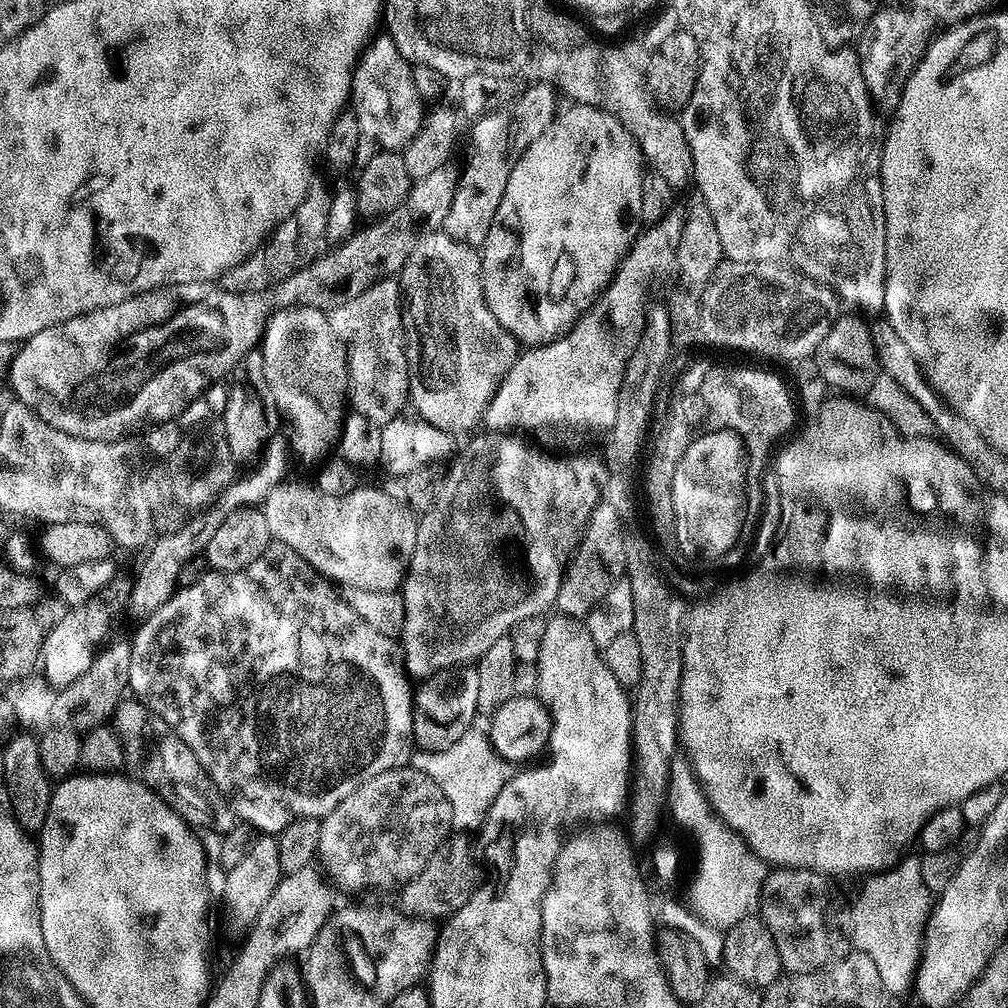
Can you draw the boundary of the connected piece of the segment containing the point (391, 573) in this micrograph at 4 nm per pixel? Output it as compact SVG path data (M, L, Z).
M285 480L270 490L260 509L272 538L290 546L311 568L332 583L344 588L387 592L395 591L403 583L417 542L418 520L405 503L388 495L381 487L361 486L346 495L323 495L313 485Z

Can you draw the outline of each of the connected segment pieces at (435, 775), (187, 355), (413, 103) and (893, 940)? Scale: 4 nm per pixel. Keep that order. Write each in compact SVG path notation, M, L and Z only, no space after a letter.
M476 731L464 732L462 738L458 738L458 742L454 742L454 746L446 746L446 750L438 750L437 752L417 751L410 761L411 767L422 770L422 774L429 776L438 786L438 790L442 790L442 794L446 794L446 802L450 802L452 827L456 830L479 829L488 818L488 812L492 808L494 798L498 798L502 786L506 786L508 779L514 775L513 765L509 761L503 760L496 753L492 741L483 731Z
M456 162L438 166L438 170L426 174L426 178L415 181L412 189L406 194L404 201L398 206L394 206L394 210L390 210L382 217L373 219L369 223L372 224L369 228L363 229L361 227L356 230L348 240L343 241L336 247L329 247L327 251L317 255L316 259L311 260L309 264L297 267L296 272L287 276L285 280L278 280L269 284L266 290L254 290L250 294L230 294L230 290L222 290L219 283L216 282L168 284L165 288L155 288L149 292L126 298L114 306L106 306L81 316L75 316L64 324L46 326L46 330L38 330L38 334L34 334L29 340L23 341L17 347L20 349L17 350L16 357L12 360L12 369L6 373L6 379L12 385L13 397L21 400L26 406L30 406L30 410L34 410L34 414L38 414L38 418L42 418L42 422L54 426L54 430L62 430L62 434L74 434L74 438L86 438L87 440L122 440L136 434L136 431L139 433L141 430L147 429L149 424L157 424L163 420L176 420L185 406L190 402L194 402L194 398L198 398L208 389L210 382L223 381L235 368L236 363L263 341L266 326L270 322L270 318L278 310L295 308L296 306L310 306L311 308L331 310L342 306L342 302L350 302L350 298L358 298L358 294L362 294L362 290L374 286L374 282L387 280L399 274L404 268L406 258L410 258L410 250L414 250L414 246L418 246L418 242L422 242L422 238L426 238L426 234L443 229L446 222L446 213L450 211L450 202L454 202L454 190L458 190L461 171L461 165L459 163L456 165Z
M387 34L377 35L361 53L360 61L352 72L350 111L358 118L361 136L374 138L376 145L384 150L402 150L415 138L420 128L424 127L426 104L420 99L414 86L412 64L406 58L402 58L402 54L398 54L398 46L394 46Z
M914 854L905 855L896 861L893 868L886 868L867 877L868 880L860 888L856 896L856 905L852 908L852 932L850 928L850 940L854 943L855 951L866 954L870 962L874 962L878 970L878 978L882 978L882 986L886 990L897 994L913 987L916 979L916 969L920 962L920 950L924 943L924 927L928 925L928 916L932 913L934 894L922 882L922 866L920 856Z

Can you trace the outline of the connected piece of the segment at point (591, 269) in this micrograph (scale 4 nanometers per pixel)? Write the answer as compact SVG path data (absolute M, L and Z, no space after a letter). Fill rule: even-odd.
M573 103L568 107L572 108L566 109L565 112L557 111L549 119L546 130L542 130L542 134L538 134L538 138L534 138L534 142L528 144L527 150L518 158L514 170L510 170L510 182L506 182L506 194L502 194L502 202L498 202L498 214L494 214L490 234L486 234L486 242L482 246L480 261L484 275L486 302L494 314L494 318L498 318L500 325L524 346L548 344L574 327L576 321L592 307L601 292L607 288L613 274L616 273L616 267L624 261L625 254L642 231L640 222L642 178L646 171L646 165L640 147L636 145L632 135L622 126L622 122L618 122L618 118L585 104Z

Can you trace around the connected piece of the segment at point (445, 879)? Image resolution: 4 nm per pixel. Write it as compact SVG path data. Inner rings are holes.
M452 834L444 841L444 844L422 866L422 870L409 884L399 889L399 907L403 911L414 915L423 916L433 922L443 921L466 906L466 902L472 897L478 885L481 883L482 875L476 869L472 861L472 848L464 834Z

